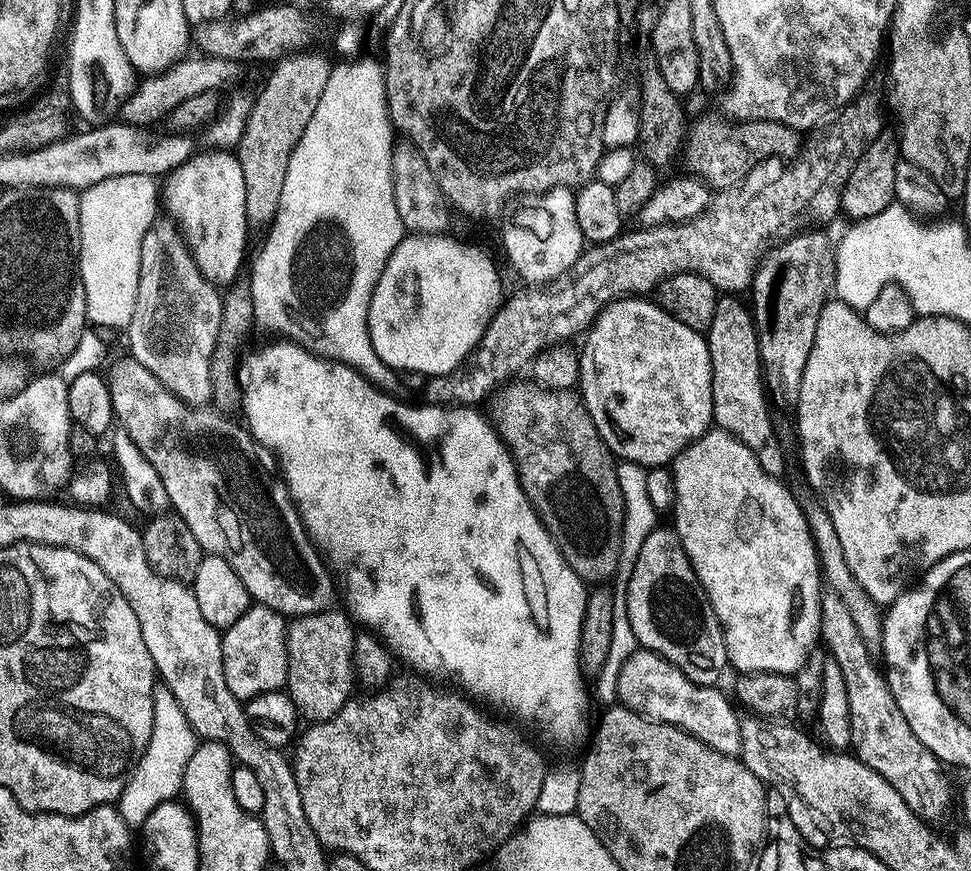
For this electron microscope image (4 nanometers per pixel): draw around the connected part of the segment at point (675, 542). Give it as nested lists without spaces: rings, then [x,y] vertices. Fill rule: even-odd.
[[[657,526],[648,535],[646,542],[642,542],[638,562],[634,562],[634,574],[628,583],[626,607],[628,607],[628,624],[643,647],[666,658],[666,662],[682,670],[682,674],[696,684],[716,686],[721,683],[720,675],[723,674],[724,668],[729,667],[724,631],[721,630],[708,596],[704,593],[704,587],[700,585],[694,574],[692,563],[684,552],[678,534],[671,527]]]

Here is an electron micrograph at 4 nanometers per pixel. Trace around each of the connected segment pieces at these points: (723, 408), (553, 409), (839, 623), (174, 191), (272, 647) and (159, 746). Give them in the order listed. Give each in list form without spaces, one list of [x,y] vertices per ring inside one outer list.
[[[724,294],[716,301],[714,322],[710,322],[706,339],[710,354],[710,370],[712,371],[712,418],[715,427],[729,432],[742,446],[746,446],[758,458],[758,466],[766,470],[766,474],[780,478],[784,472],[784,450],[780,440],[776,437],[776,430],[772,426],[772,416],[768,413],[768,402],[764,398],[764,376],[760,373],[762,361],[760,359],[760,333],[756,331],[756,321],[753,313],[735,295]]]
[[[516,380],[505,383],[491,397],[492,400],[492,420],[490,416],[491,427],[496,429],[500,440],[508,448],[508,453],[516,464],[516,473],[520,476],[520,485],[526,494],[529,505],[538,514],[538,518],[544,523],[544,529],[550,534],[550,538],[558,546],[562,558],[580,575],[580,579],[585,582],[602,582],[606,576],[615,577],[616,563],[620,561],[620,535],[624,529],[624,499],[622,498],[622,486],[618,486],[618,474],[616,466],[617,457],[613,456],[602,434],[598,434],[598,426],[594,426],[594,418],[590,418],[588,408],[584,405],[583,399],[575,391],[566,388],[546,388],[543,384],[528,380]]]
[[[831,594],[821,595],[820,598],[820,640],[825,644],[823,647],[834,658],[834,662],[838,662],[838,667],[842,670],[842,678],[846,682],[846,698],[850,698],[851,751],[862,763],[870,766],[870,770],[882,774],[882,778],[886,778],[886,782],[890,782],[894,790],[898,790],[902,802],[910,806],[917,819],[923,822],[942,819],[948,803],[952,800],[948,780],[944,777],[945,765],[916,737],[914,730],[910,730],[910,722],[906,722],[894,694],[888,688],[887,679],[881,671],[879,674],[876,670],[874,658],[866,650],[862,636],[858,634],[858,628],[850,618],[850,612],[846,610],[846,606],[842,606],[840,598]]]
[[[193,151],[187,160],[168,173],[162,184],[162,204],[164,208],[168,207],[169,214],[173,216],[169,217],[178,225],[180,235],[192,251],[202,275],[214,285],[228,286],[239,277],[236,275],[244,264],[244,251],[248,248],[250,229],[246,222],[246,182],[242,178],[242,166],[231,151],[211,151]]]
[[[253,603],[234,622],[234,626],[223,629],[220,641],[222,642],[222,670],[226,674],[226,686],[230,686],[230,694],[242,702],[253,700],[258,694],[267,692],[279,692],[288,683],[288,651],[286,650],[285,617],[280,613],[270,610],[265,604]]]
[[[163,682],[157,683],[152,691],[152,701],[154,718],[148,749],[136,761],[118,801],[120,816],[129,826],[142,825],[160,803],[173,799],[183,789],[186,764],[190,762],[198,743],[196,731],[178,704],[178,698],[174,698]]]

